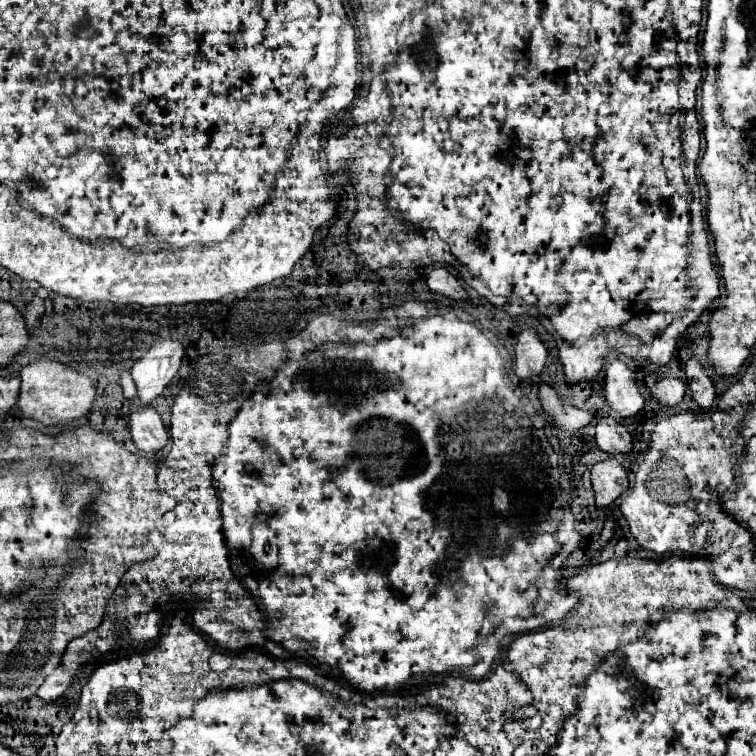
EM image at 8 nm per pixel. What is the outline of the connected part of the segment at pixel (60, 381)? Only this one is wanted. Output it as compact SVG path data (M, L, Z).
M39 361L33 365L25 365L21 369L21 395L17 407L29 419L37 419L47 427L63 425L85 417L93 401L95 401L95 387L89 381L89 377L79 375L75 369L63 363Z

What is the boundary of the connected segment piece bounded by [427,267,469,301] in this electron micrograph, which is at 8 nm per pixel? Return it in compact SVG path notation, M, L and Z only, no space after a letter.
M435 267L431 273L429 273L429 279L427 279L427 285L433 293L439 293L439 295L445 295L449 299L455 299L455 301L465 301L469 299L469 295L461 295L461 285L459 281L445 269L445 267Z

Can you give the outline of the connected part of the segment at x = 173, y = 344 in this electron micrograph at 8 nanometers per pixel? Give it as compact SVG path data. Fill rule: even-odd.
M165 337L155 343L131 369L131 379L137 387L137 397L141 403L149 405L161 395L161 391L177 375L183 359L183 347L177 339Z

